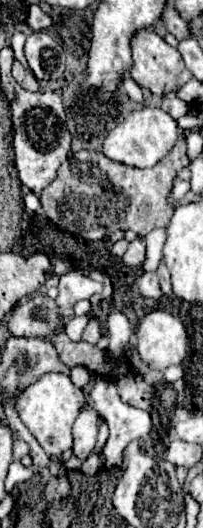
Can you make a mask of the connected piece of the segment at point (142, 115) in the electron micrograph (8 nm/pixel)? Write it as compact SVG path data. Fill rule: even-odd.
M144 107L132 111L122 123L118 123L104 139L102 153L112 161L124 163L128 167L154 167L160 159L168 155L178 139L178 125L176 121L164 113L160 107Z

